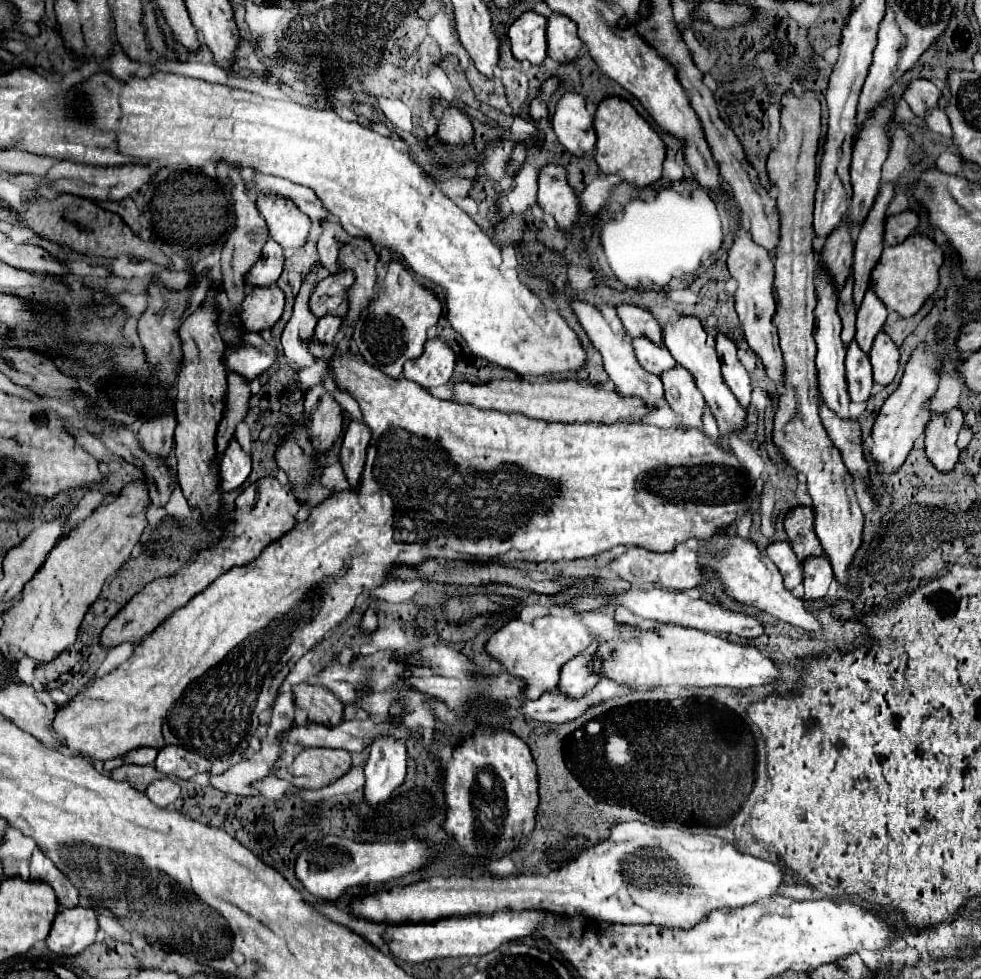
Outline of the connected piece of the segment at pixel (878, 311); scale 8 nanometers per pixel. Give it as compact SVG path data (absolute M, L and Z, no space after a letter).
M867 289L865 299L857 311L857 333L855 333L855 341L861 347L861 351L869 353L871 343L875 339L875 335L881 331L883 323L887 319L887 309L885 305L877 299L877 295Z

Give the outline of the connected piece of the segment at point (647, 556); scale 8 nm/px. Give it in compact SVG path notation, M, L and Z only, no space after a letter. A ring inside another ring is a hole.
M677 545L673 551L667 551L667 553L653 553L653 551L647 551L641 547L629 547L621 557L613 559L609 563L609 567L621 579L625 579L629 583L637 583L637 585L643 585L643 583L657 585L659 583L659 587L671 589L671 591L687 591L687 589L693 589L703 583L703 571L697 563L697 555L695 555L695 551L691 551L685 545Z

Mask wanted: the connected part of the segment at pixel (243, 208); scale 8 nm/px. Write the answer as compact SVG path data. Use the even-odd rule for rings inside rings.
M221 161L221 165L215 165L217 177L221 183L225 183L233 195L233 207L235 207L235 215L237 215L237 223L233 233L229 235L223 251L221 251L221 283L223 289L229 297L231 309L237 309L237 305L243 301L241 297L245 297L245 283L243 283L243 275L245 271L251 269L251 265L259 259L261 249L267 241L267 225L265 219L261 217L261 213L255 207L255 201L249 199L249 195L245 193L245 179L241 175L241 167L239 165L225 165L225 161Z

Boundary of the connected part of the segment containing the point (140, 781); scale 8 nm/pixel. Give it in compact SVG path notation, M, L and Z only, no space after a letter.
M121 765L111 771L111 777L117 781L127 781L137 791L145 791L153 779L161 779L163 775L153 765Z

